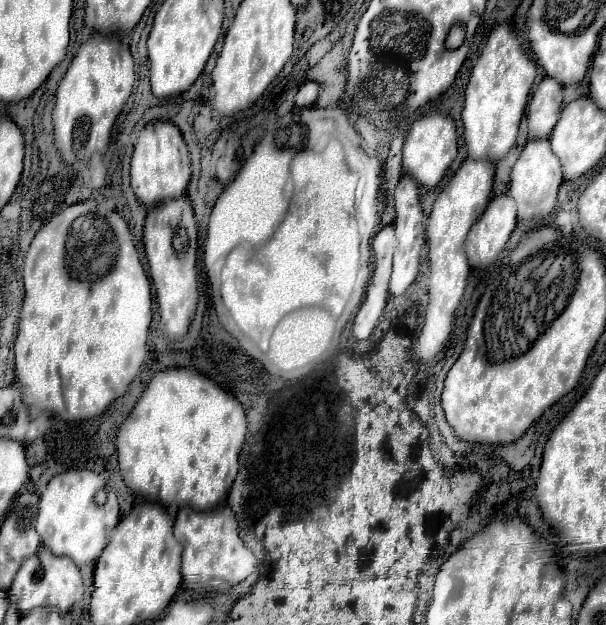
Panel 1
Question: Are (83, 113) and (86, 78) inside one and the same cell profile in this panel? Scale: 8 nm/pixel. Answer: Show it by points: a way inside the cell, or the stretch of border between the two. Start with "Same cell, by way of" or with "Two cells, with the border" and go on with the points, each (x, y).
Same cell, by way of (83, 96)

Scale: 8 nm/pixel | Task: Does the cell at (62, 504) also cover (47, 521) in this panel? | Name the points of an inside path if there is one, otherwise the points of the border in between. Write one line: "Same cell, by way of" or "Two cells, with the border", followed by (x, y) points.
Same cell, by way of (55, 506)

